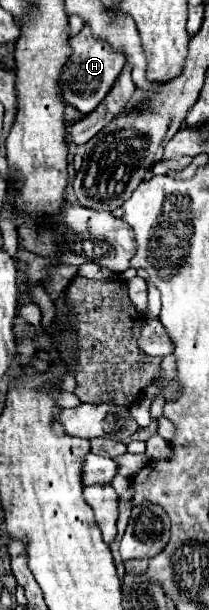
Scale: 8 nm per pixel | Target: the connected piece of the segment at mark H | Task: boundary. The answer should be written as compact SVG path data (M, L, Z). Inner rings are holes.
M87 24L83 26L83 30L77 36L71 38L71 48L73 48L73 54L61 74L61 90L63 90L63 98L67 104L71 104L79 112L87 114L87 112L95 110L97 104L107 96L107 92L115 84L115 80L121 74L127 60L125 60L123 52L111 48L111 44L93 38L91 28Z

